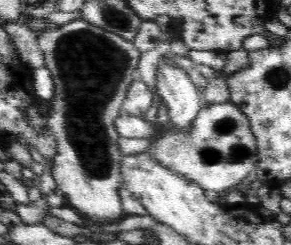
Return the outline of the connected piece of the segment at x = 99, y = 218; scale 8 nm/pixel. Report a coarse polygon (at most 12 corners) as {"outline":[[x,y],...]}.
{"outline":[[81,17],[37,36],[52,177],[95,225],[126,215],[114,121],[132,41]]}

